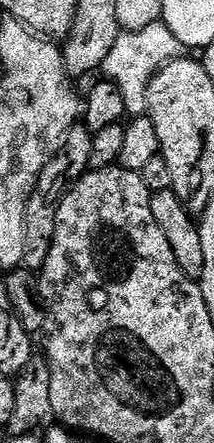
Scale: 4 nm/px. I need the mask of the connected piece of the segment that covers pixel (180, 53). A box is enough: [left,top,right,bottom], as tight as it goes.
[101,21,189,117]

